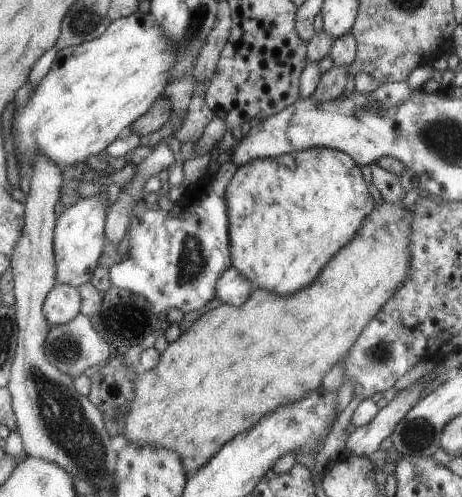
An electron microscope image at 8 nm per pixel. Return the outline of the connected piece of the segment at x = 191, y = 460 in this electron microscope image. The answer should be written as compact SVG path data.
M378 199L375 210L363 220L348 246L338 250L328 260L328 266L324 266L324 270L316 274L308 286L302 286L302 290L276 296L256 288L243 304L220 304L218 308L204 312L174 342L167 344L154 368L144 370L144 374L138 371L140 376L134 382L130 414L126 414L128 418L120 434L128 443L176 451L184 464L184 474L192 476L207 465L236 434L251 430L264 414L269 414L276 406L301 400L346 355L346 350L355 344L368 322L395 294L396 286L407 278L411 225L412 212L406 210L401 201L386 204Z

